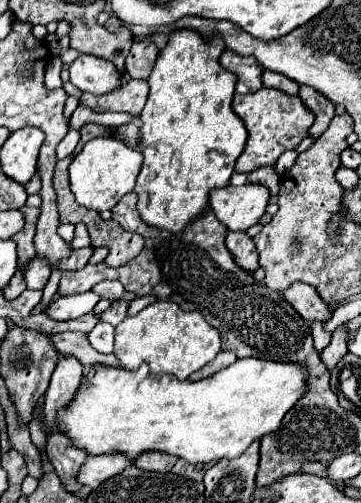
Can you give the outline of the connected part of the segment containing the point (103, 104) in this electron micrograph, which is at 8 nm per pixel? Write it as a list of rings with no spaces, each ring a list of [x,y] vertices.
[[[129,79],[123,83],[117,91],[109,95],[89,95],[83,93],[79,99],[79,105],[93,109],[95,113],[105,113],[105,111],[127,111],[133,115],[139,115],[145,101],[147,101],[147,81],[143,79]]]

